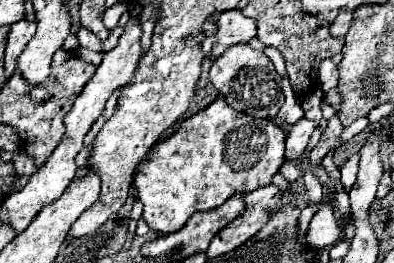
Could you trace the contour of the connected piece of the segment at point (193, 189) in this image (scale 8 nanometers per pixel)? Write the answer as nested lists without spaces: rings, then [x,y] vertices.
[[[217,96],[207,108],[189,116],[181,122],[167,140],[157,142],[155,150],[149,154],[149,160],[141,164],[135,174],[137,198],[143,202],[143,220],[155,232],[171,234],[181,230],[185,222],[203,210],[219,208],[235,192],[251,192],[271,182],[271,176],[285,162],[285,132],[265,118],[251,118],[243,112],[237,112],[227,106],[223,96]]]

